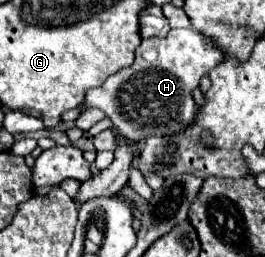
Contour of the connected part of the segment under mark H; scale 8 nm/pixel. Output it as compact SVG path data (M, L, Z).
M192 28L170 30L166 38L142 40L136 48L136 60L132 66L118 70L102 86L88 90L86 108L102 110L112 120L114 128L132 142L184 132L196 122L200 112L192 92L222 60L224 52L212 38Z

